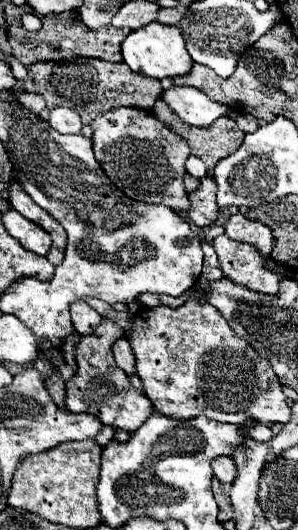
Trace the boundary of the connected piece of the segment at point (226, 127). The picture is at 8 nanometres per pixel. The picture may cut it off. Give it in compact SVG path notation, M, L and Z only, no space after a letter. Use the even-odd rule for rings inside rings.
M162 99L156 101L152 111L164 125L188 141L192 155L198 155L208 171L212 171L220 159L228 157L234 153L234 149L238 149L238 145L242 145L244 133L230 117L222 117L208 127L192 127L184 123L174 111L170 111Z

